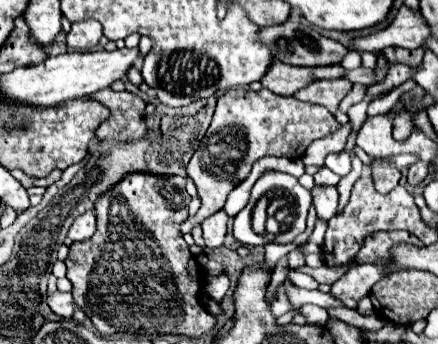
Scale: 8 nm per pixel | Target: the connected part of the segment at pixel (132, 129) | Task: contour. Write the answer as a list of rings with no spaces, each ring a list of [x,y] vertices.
[[[104,88],[96,92],[96,96],[92,98],[108,106],[112,112],[110,118],[104,124],[100,124],[100,128],[96,130],[98,140],[114,138],[114,140],[130,142],[130,140],[142,140],[148,136],[148,126],[144,122],[146,102],[138,94],[128,90],[114,92],[110,88]]]

